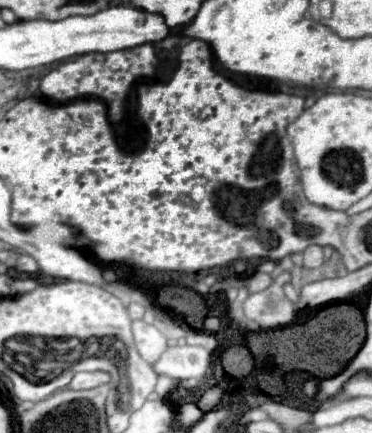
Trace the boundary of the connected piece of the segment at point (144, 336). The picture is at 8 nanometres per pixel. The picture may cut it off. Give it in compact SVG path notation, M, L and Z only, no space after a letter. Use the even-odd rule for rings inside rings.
M134 321L132 333L134 333L136 349L142 355L142 359L148 363L156 363L166 349L164 333L158 327L144 321Z

